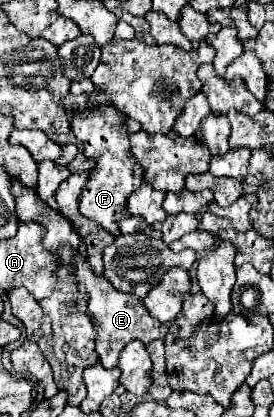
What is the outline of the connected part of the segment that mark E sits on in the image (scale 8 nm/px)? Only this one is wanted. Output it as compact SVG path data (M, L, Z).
M62 250L62 260L64 262L74 262L76 268L76 280L78 280L78 288L82 292L88 294L88 310L96 320L96 352L100 356L100 364L106 368L114 368L118 364L118 356L122 352L122 348L132 342L132 340L142 340L144 344L148 344L150 340L160 338L160 322L150 316L150 312L146 310L146 306L134 298L132 294L124 294L118 292L104 276L96 276L86 258L82 254L74 254L70 258L72 250Z

